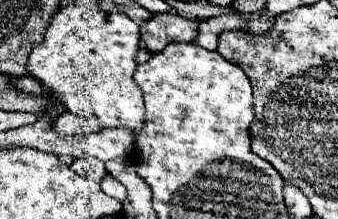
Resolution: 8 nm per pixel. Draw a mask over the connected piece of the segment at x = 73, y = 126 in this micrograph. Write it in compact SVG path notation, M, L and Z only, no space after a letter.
M64 111L56 117L56 131L60 135L74 135L74 133L90 133L90 131L100 131L100 123L88 121L84 117L72 115L70 111Z

